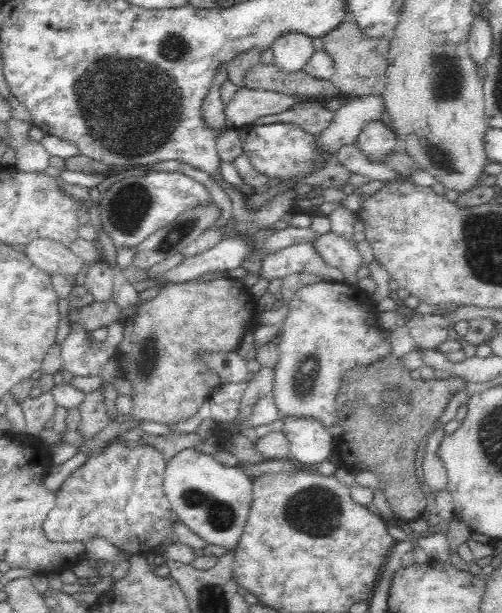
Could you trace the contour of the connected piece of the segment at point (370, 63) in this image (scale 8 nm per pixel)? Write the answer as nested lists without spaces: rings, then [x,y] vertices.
[[[347,18],[334,30],[323,35],[321,39],[324,42],[324,52],[328,53],[334,62],[335,72],[330,80],[338,87],[342,95],[348,97],[382,95],[386,85],[385,75],[389,63],[390,35],[380,37],[380,39],[370,39],[360,31],[354,21]]]

